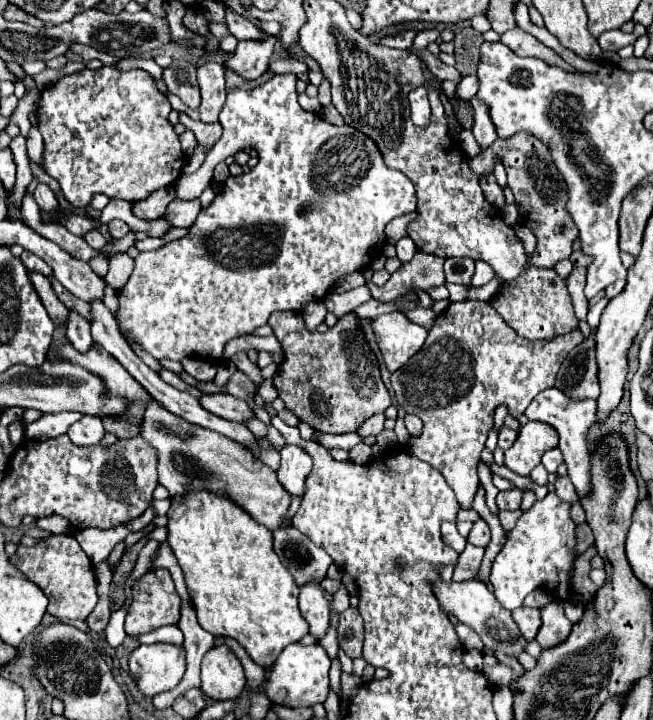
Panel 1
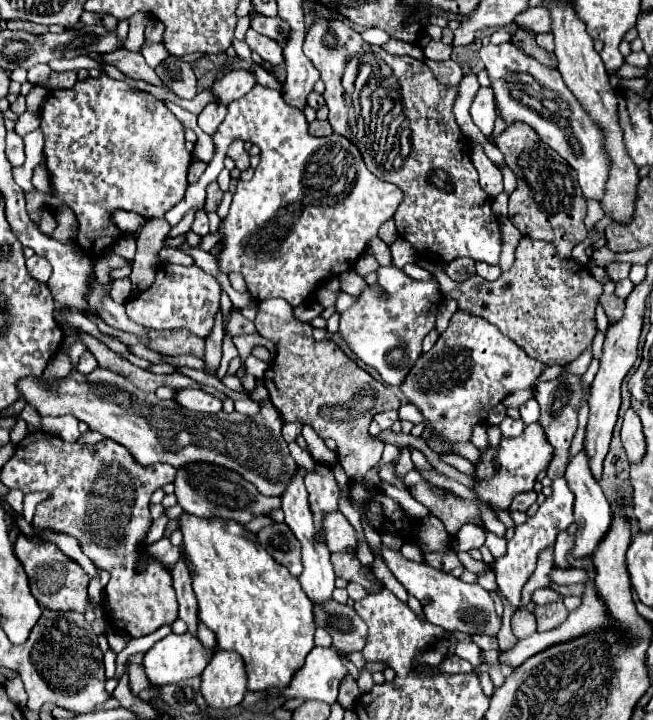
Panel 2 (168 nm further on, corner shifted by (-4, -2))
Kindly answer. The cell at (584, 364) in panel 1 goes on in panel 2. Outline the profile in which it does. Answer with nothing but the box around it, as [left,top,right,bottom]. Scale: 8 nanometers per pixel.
[535,373,589,481]

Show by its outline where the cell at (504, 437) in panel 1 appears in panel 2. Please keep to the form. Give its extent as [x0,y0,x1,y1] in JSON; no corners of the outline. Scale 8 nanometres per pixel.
[499,417,525,437]

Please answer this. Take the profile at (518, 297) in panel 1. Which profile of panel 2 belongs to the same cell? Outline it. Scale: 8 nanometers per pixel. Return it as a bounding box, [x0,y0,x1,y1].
[417,237,603,365]

